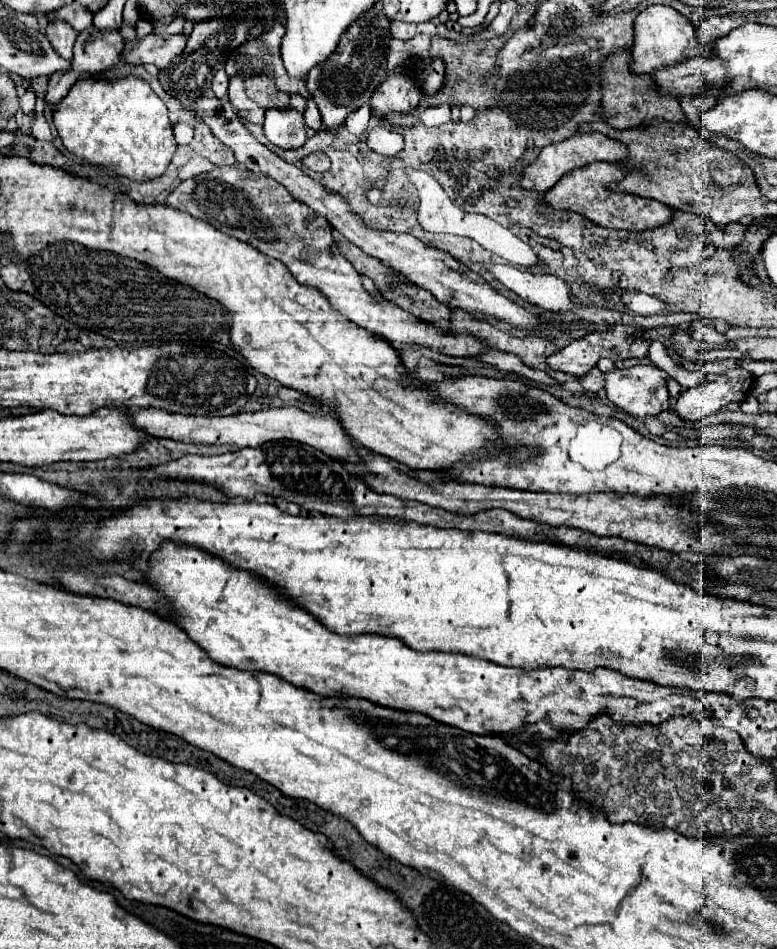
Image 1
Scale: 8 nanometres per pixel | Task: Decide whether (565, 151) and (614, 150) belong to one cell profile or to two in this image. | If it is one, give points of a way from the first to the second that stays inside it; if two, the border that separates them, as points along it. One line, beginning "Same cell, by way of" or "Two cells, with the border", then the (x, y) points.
Same cell, by way of (596, 149)

